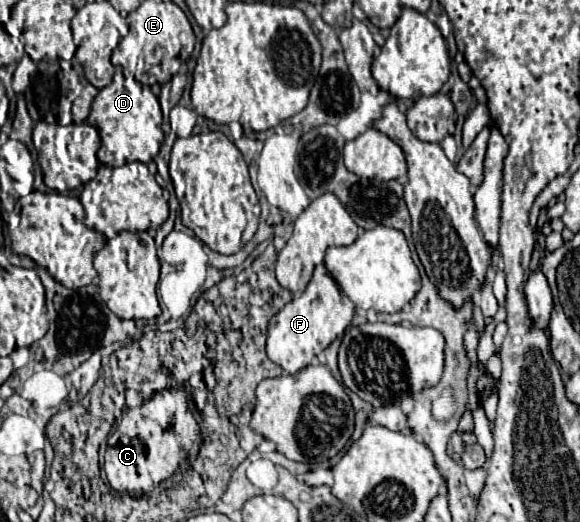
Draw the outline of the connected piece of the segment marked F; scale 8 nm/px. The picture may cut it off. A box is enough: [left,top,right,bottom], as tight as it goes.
[267,265,355,373]

